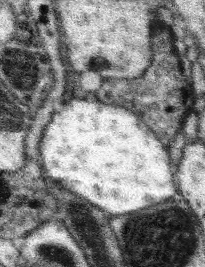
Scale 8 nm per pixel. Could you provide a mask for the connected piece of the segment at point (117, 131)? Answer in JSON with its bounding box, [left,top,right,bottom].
[39,98,178,216]

